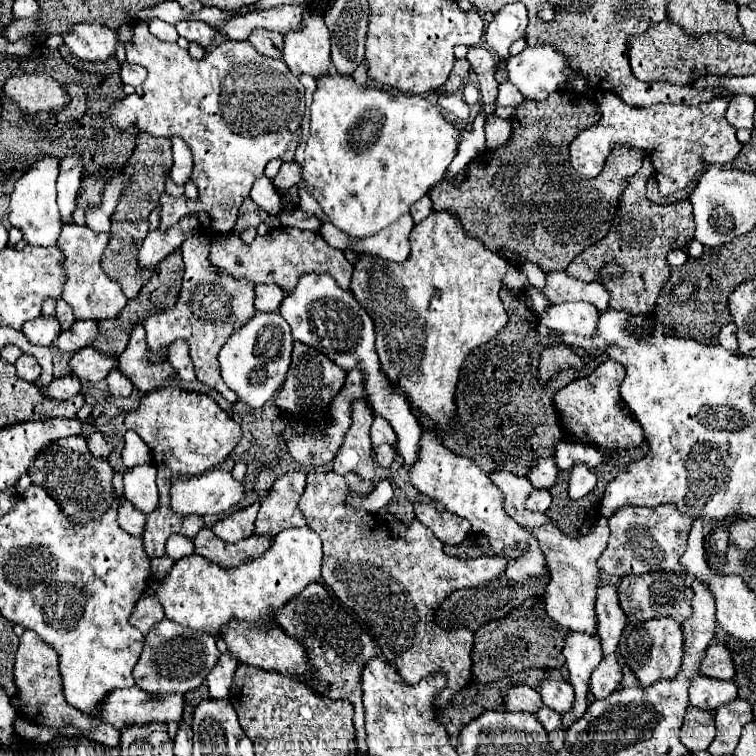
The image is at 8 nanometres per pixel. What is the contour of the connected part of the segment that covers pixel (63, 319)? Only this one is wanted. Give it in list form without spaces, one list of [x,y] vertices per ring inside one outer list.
[[[59,299],[59,303],[57,303],[55,317],[59,319],[59,325],[61,325],[63,329],[69,329],[71,323],[73,323],[73,311],[71,311],[71,307],[69,307],[63,299]]]

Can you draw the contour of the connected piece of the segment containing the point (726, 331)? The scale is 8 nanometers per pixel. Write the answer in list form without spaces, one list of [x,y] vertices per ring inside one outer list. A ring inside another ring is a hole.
[[[727,323],[721,331],[719,331],[719,343],[727,349],[727,351],[735,351],[737,349],[737,339],[735,339],[735,325],[733,323]]]

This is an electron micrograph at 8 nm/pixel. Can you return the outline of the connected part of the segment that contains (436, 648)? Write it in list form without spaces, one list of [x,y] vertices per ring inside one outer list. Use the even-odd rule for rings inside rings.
[[[315,471],[307,475],[307,487],[299,499],[299,509],[307,519],[307,525],[315,529],[323,541],[323,569],[321,577],[325,585],[333,589],[333,593],[349,607],[353,609],[361,621],[371,629],[377,647],[383,655],[397,655],[393,659],[393,665],[403,675],[407,683],[419,683],[419,679],[427,677],[433,671],[445,671],[447,673],[447,687],[441,691],[441,697],[435,699],[437,707],[447,707],[453,699],[453,695],[469,683],[471,677],[471,647],[473,647],[473,631],[467,629],[441,629],[435,621],[435,609],[443,603],[445,597],[449,597],[457,589],[477,587],[491,581],[507,567],[507,559],[501,555],[481,556],[477,559],[457,559],[443,553],[443,543],[433,535],[431,529],[427,529],[419,519],[415,519],[405,537],[391,537],[387,523],[383,523],[379,517],[373,517],[369,513],[357,513],[345,507],[345,495],[347,491],[371,491],[373,483],[367,479],[361,479],[355,473],[337,475],[333,471],[323,473]]]

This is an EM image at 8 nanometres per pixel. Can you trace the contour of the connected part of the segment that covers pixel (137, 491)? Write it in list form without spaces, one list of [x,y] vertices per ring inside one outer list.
[[[139,465],[125,473],[125,499],[145,515],[155,511],[155,507],[159,505],[155,477],[157,477],[155,465]]]

